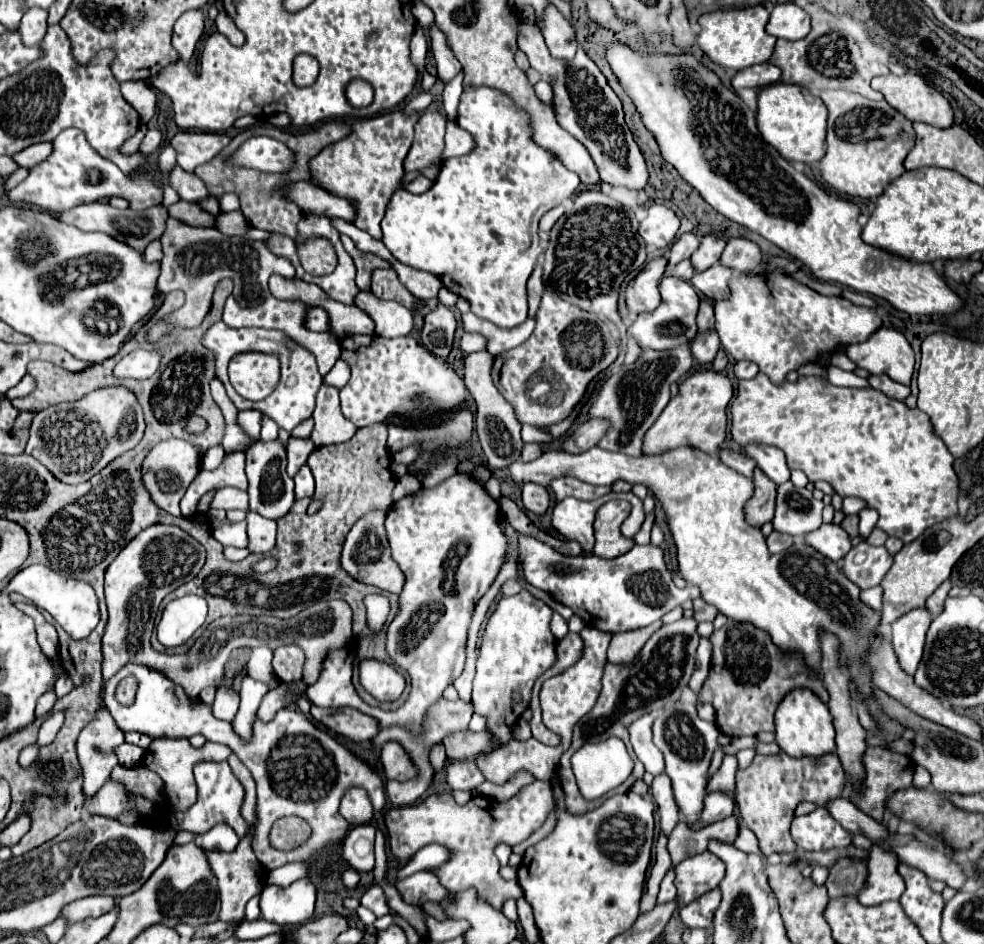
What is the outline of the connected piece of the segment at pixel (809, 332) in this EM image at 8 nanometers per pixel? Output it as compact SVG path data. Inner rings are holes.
M758 269L756 273L734 275L730 281L730 289L732 289L730 299L714 303L716 331L720 337L720 343L728 353L732 353L736 361L746 359L756 363L760 371L766 373L774 383L782 383L788 371L798 369L802 363L816 361L820 351L834 351L838 343L852 345L852 343L866 341L878 327L882 327L882 319L878 317L876 309L858 307L844 297L820 295L814 289L790 279L782 271L762 273Z

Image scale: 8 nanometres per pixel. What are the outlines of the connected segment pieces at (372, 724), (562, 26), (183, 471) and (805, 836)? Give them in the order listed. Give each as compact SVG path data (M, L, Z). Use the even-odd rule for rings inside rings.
M312 705L310 713L316 721L320 721L334 733L338 733L354 743L370 741L378 733L378 721L374 721L372 717L368 717L360 711L354 711L350 707L348 707L348 711L342 711L342 709L322 709L322 707Z
M554 5L546 7L542 21L538 25L546 39L546 47L554 59L570 61L576 55L578 41L576 41L574 29L570 27L570 23L564 19L564 15Z
M168 439L168 441L162 441L158 443L144 459L142 463L142 481L146 485L146 491L150 493L150 499L160 507L164 509L166 513L170 515L176 515L176 517L184 517L180 513L180 499L186 491L186 487L190 485L190 481L194 479L194 475L200 471L200 455L198 451L188 443L188 441L182 441L182 439Z
M816 807L808 815L794 817L790 833L797 848L805 851L822 851L850 845L850 833L836 823L824 807Z

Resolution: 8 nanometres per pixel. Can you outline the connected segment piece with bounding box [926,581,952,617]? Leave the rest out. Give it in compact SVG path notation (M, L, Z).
M944 581L944 583L942 583L942 585L928 597L928 601L926 601L926 609L928 609L934 617L942 613L942 609L944 609L944 599L948 597L950 587L952 587L952 583L950 583L950 581Z

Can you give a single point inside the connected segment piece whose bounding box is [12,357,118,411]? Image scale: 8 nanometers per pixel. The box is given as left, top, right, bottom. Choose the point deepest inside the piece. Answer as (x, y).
(54, 385)

